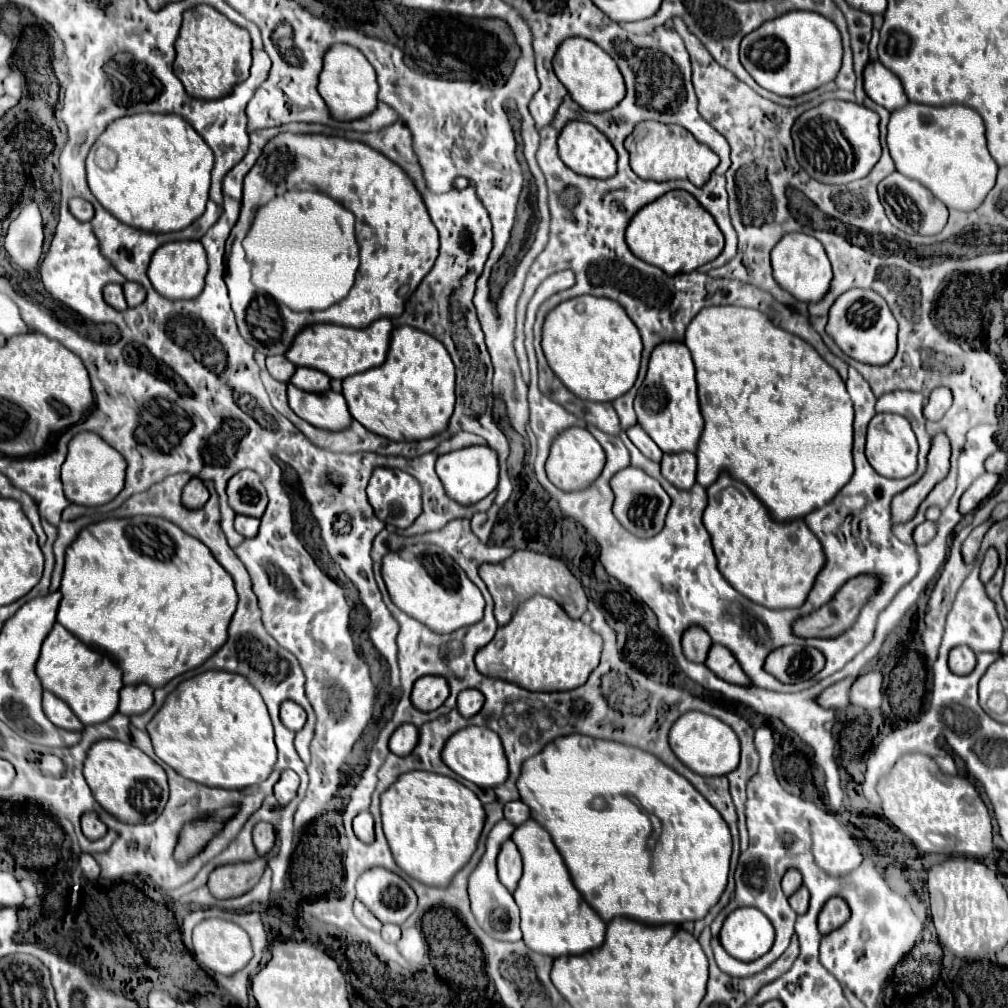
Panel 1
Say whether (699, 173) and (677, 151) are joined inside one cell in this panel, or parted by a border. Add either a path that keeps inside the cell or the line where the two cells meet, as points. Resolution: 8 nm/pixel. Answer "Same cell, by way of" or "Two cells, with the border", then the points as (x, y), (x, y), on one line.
Same cell, by way of (689, 163)

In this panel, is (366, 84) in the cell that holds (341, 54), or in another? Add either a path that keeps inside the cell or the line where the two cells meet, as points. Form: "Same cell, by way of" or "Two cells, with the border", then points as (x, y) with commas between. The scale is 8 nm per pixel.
Same cell, by way of (352, 69)

